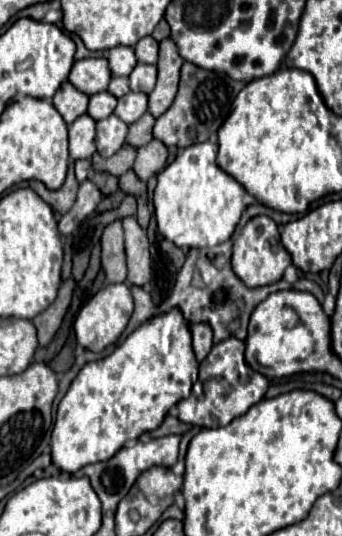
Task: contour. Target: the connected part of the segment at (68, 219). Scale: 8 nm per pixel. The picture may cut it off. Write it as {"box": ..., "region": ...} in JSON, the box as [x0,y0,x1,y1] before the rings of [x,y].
{"box":[59,181,101,235],"region":[[[83,181],[77,193],[77,201],[73,203],[73,207],[59,219],[59,231],[63,235],[69,235],[85,217],[89,217],[97,203],[101,201],[101,191],[97,189],[97,185],[93,181]]]}

